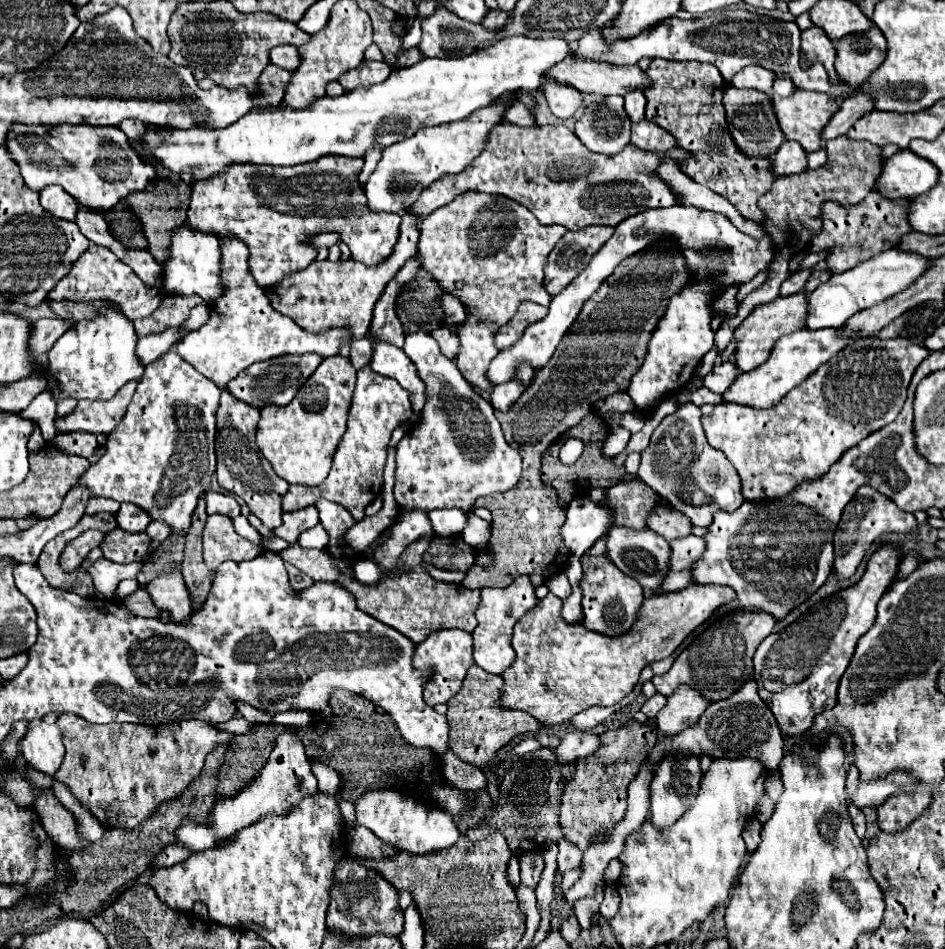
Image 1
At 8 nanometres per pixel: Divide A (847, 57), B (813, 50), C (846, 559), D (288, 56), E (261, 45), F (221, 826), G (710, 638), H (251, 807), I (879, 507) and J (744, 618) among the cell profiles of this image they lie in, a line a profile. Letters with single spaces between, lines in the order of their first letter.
A
B
C I
D
E
F H
G J

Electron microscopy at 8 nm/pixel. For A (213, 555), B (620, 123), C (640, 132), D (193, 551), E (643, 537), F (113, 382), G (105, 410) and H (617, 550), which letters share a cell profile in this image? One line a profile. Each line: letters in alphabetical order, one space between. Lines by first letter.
A
B
C
D
E H
F
G

